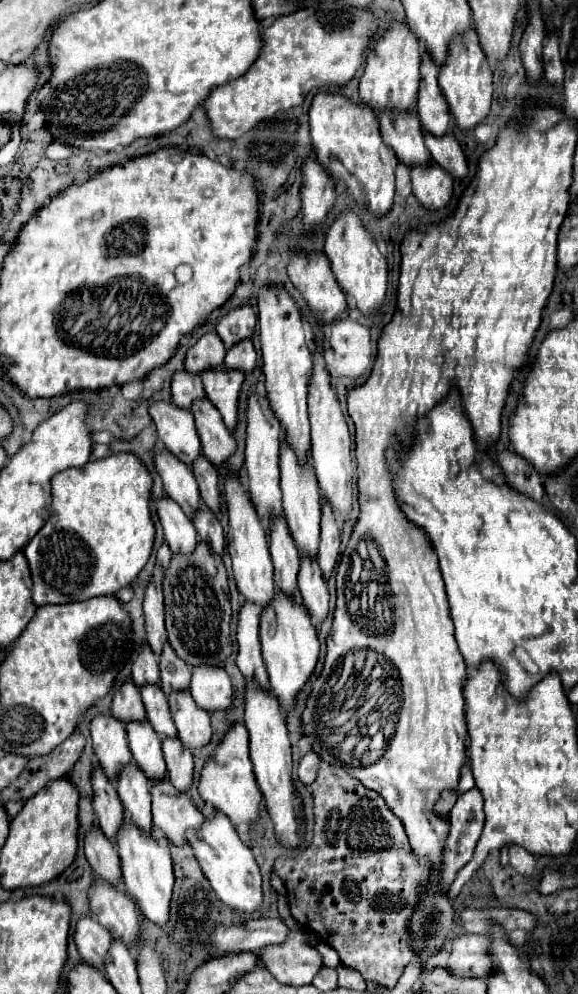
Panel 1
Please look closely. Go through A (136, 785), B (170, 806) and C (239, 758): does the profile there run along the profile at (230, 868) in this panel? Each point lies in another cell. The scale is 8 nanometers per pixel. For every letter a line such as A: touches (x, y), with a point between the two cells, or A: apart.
A: apart
B: touches (194, 830)
C: touches (226, 816)

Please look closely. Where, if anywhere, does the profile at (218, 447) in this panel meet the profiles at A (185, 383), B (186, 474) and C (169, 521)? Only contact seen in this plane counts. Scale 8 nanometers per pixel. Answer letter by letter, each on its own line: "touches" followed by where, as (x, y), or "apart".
A: touches (196, 401)
B: apart
C: apart

